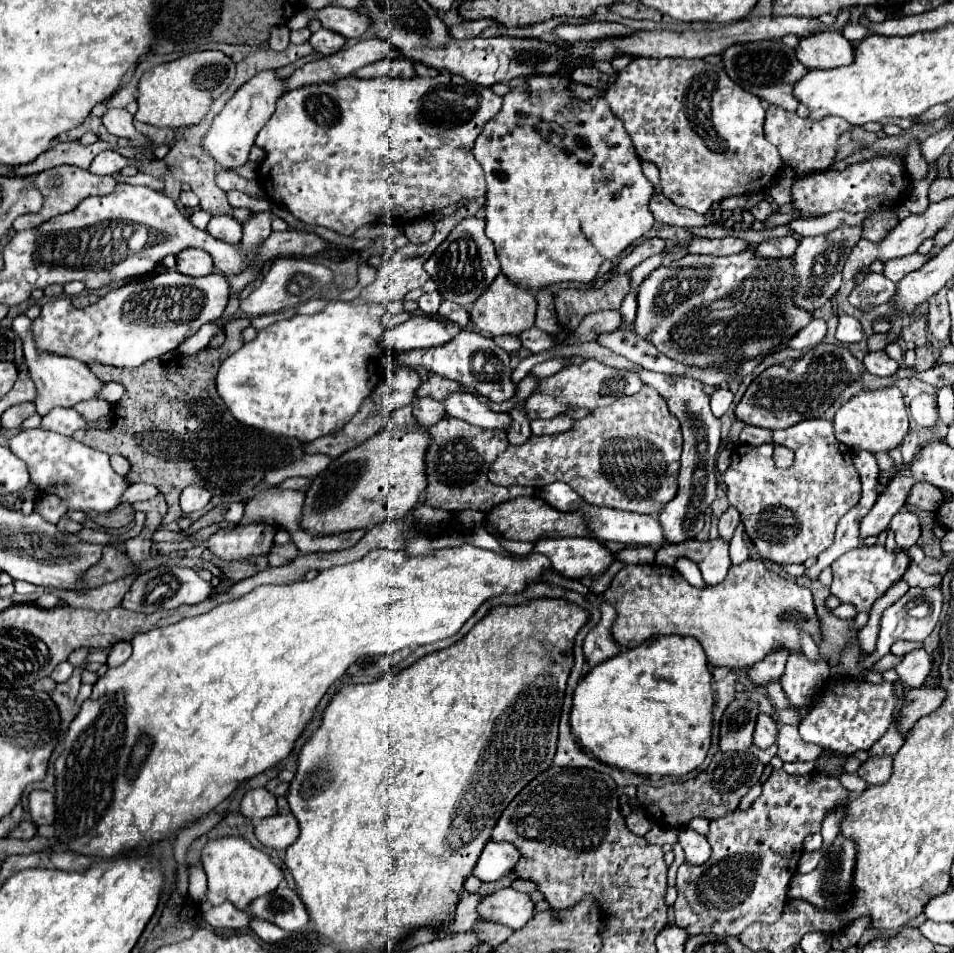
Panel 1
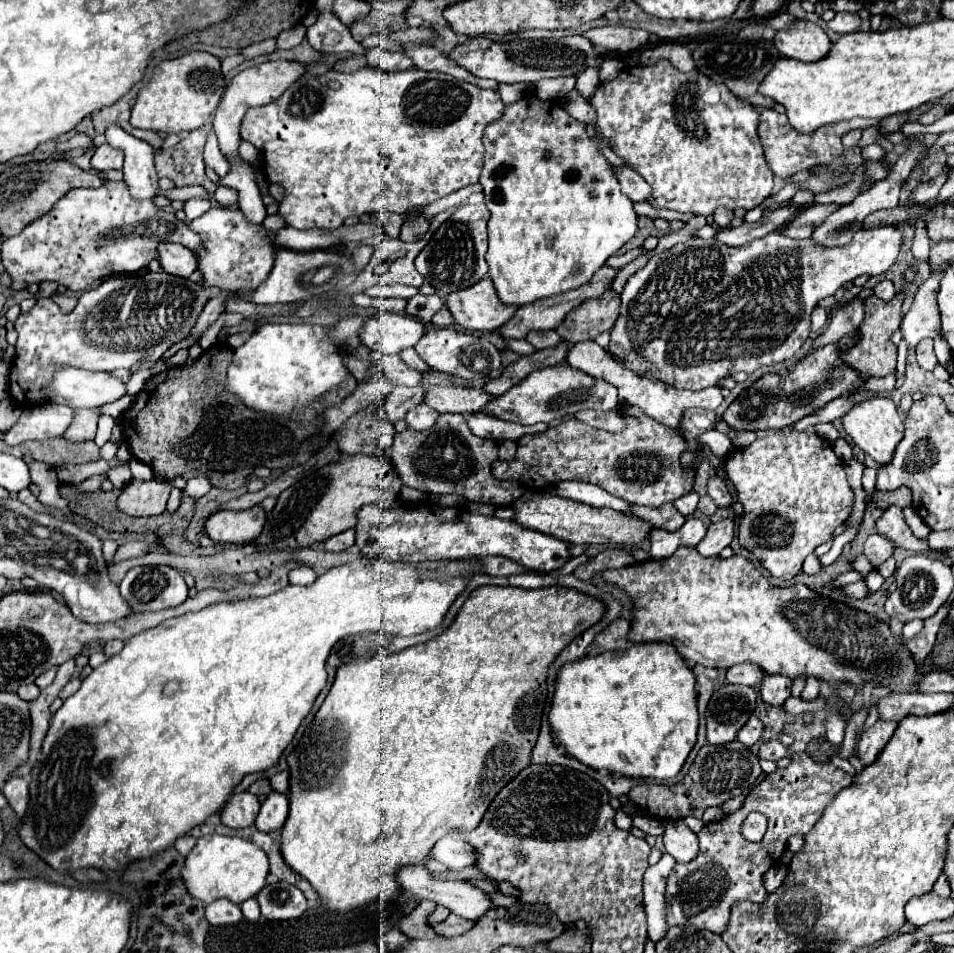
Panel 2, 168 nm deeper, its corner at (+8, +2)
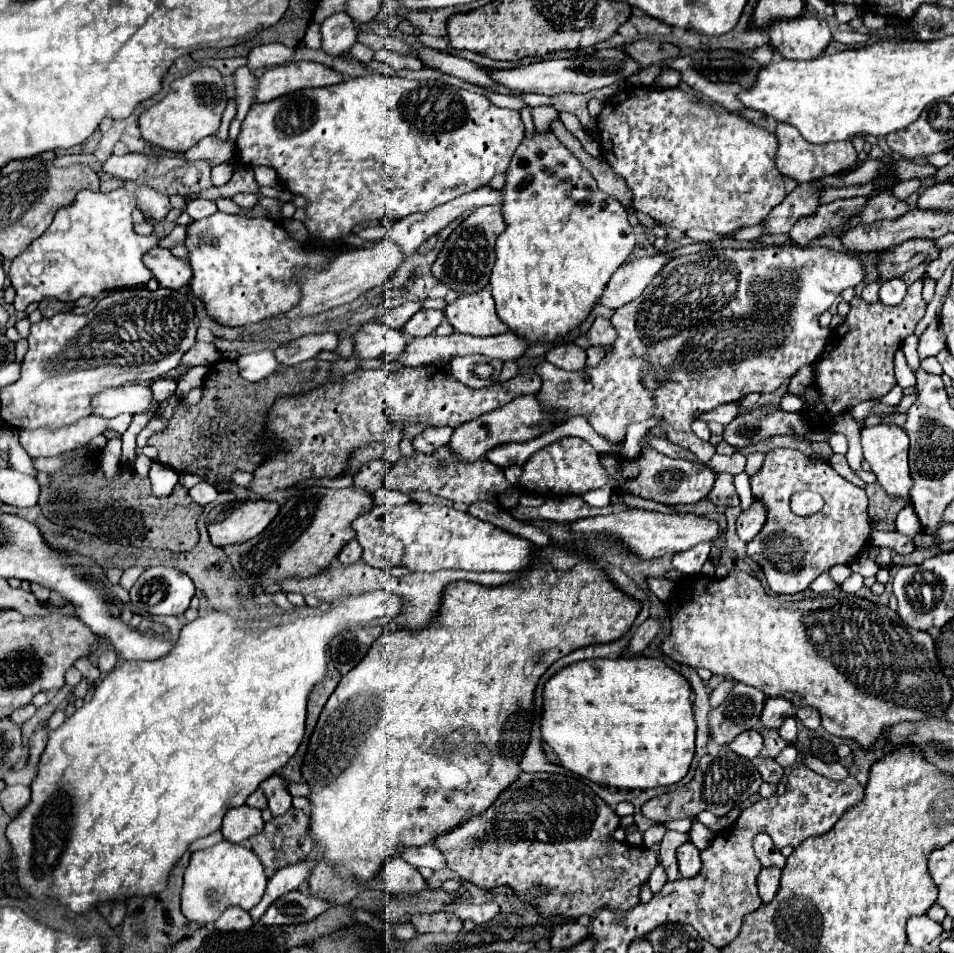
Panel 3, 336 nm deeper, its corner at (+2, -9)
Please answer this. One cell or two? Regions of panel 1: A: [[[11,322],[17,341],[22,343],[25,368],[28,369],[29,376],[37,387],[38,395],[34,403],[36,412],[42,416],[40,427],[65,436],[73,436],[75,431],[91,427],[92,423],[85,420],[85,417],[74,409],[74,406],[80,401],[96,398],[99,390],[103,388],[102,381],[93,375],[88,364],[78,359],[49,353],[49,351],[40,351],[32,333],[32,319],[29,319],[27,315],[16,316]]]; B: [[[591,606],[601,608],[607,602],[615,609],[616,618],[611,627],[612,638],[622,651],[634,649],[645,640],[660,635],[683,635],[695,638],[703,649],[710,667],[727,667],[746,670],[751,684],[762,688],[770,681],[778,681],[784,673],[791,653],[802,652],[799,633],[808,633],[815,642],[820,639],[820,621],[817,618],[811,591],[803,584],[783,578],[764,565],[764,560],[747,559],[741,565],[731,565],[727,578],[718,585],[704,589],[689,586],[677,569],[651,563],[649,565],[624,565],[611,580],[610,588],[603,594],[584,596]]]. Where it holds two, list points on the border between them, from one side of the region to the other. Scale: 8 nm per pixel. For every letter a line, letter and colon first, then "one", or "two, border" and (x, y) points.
A: two, border (73, 408), (55, 406), (42, 416)
B: two, border (791, 652), (785, 648), (773, 649), (746, 670)

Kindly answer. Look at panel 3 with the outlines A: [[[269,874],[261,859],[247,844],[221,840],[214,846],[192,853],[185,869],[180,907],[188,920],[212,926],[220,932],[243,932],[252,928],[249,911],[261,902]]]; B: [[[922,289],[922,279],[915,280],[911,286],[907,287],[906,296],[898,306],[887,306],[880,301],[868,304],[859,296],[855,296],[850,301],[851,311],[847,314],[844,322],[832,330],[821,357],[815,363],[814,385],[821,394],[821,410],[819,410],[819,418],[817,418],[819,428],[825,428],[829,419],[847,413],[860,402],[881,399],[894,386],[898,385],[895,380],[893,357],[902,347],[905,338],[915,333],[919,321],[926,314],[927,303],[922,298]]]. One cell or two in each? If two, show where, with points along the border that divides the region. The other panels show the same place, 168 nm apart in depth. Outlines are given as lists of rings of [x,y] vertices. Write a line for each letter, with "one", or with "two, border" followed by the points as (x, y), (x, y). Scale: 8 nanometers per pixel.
A: two, border (247, 911), (238, 905), (229, 905), (214, 920), (212, 926)
B: one

